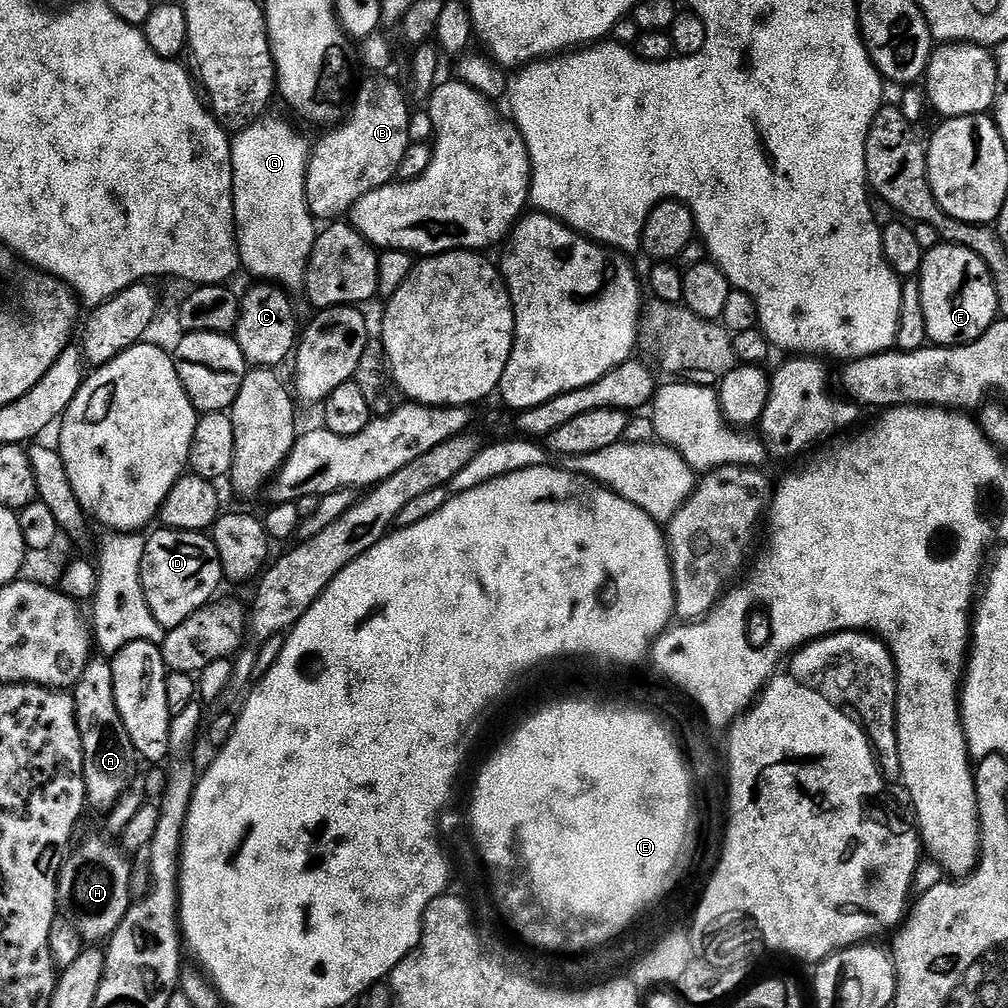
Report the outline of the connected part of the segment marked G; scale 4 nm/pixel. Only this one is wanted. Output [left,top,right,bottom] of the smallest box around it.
[232,118,318,289]

